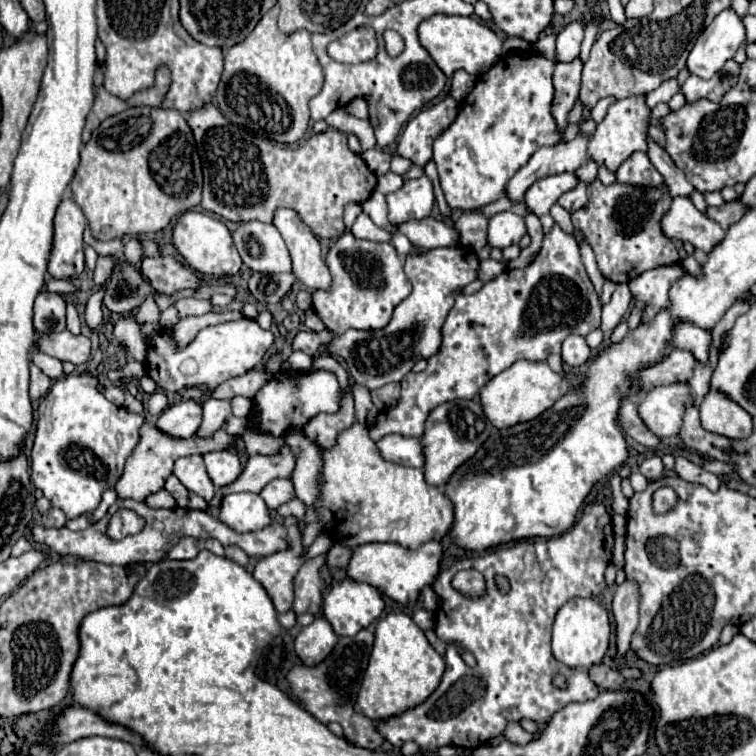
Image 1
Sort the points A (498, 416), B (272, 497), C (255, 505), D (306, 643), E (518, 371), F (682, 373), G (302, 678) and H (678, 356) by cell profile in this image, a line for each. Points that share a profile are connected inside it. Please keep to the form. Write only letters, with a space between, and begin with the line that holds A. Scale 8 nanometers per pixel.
A E
B
C
D
F H
G

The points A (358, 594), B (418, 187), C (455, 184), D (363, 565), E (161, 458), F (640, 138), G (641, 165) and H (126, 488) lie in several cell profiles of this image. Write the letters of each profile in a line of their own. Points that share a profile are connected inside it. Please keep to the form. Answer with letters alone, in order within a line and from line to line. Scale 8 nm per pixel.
A
B
C
D
E H
F
G

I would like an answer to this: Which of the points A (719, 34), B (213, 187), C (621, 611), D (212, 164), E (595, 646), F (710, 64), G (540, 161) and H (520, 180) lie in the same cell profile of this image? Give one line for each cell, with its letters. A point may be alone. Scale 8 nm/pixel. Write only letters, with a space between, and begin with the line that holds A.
A F
B D
C
E
G H

